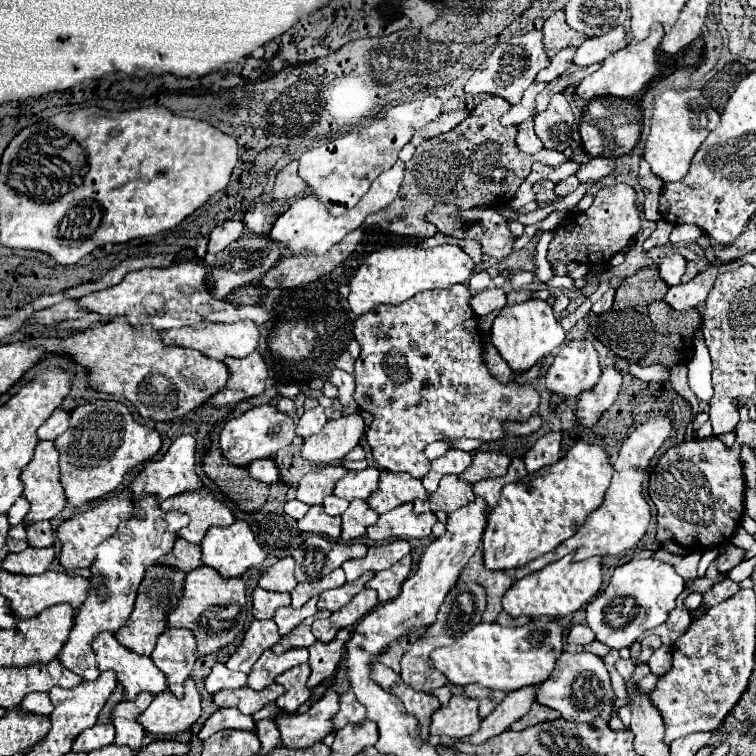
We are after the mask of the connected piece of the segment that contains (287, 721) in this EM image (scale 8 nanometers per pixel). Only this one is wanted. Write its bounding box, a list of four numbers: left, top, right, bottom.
[274,690,338,750]

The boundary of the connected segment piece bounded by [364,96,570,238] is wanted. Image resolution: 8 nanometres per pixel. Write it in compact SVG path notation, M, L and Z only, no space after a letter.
M490 96L480 102L468 118L450 132L422 142L414 156L406 162L404 180L398 196L390 206L374 216L366 218L366 226L380 226L400 236L430 238L438 232L434 224L426 220L426 214L434 204L454 204L456 208L478 208L506 204L520 184L530 174L534 162L546 166L560 166L570 158L560 150L542 148L536 154L526 154L516 146L518 126L502 126L500 116L512 104L502 96Z

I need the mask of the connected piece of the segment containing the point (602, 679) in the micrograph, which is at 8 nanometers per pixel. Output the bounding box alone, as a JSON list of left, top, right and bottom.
[536,652,616,722]

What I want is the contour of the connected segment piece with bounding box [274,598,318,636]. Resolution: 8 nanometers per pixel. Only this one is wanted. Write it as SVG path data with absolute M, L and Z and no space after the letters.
M310 598L302 608L292 608L292 606L286 606L286 608L278 608L276 616L274 616L274 622L278 624L278 632L284 636L288 632L292 632L304 618L308 616L314 616L318 612L316 608L316 602L318 598Z

